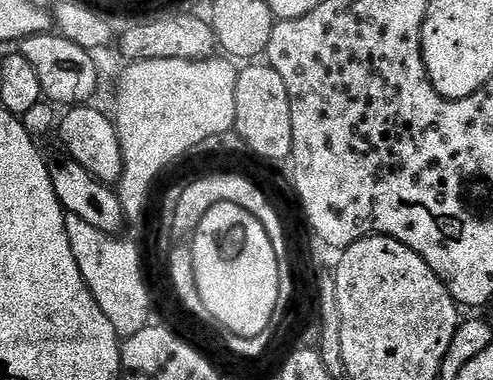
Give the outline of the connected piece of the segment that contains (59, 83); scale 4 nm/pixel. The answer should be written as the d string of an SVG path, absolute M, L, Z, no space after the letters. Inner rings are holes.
M58 32L37 34L20 43L20 52L36 68L36 76L40 76L43 95L47 99L59 102L62 108L73 108L86 104L98 90L98 66L94 63L95 55L79 44L63 37Z

